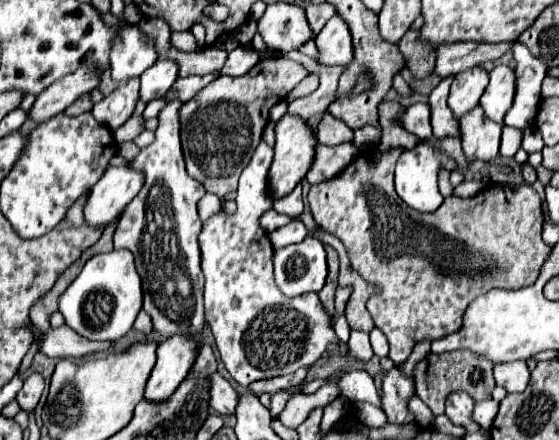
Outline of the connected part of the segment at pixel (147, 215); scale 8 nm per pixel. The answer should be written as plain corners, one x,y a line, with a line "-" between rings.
170,101
160,111
154,143
144,147
130,163
130,167
144,173
144,185
118,221
114,249
130,249
134,253
144,289
144,311
152,317
154,329
162,337
188,335
200,343
206,319
202,305
204,279
198,245
202,221
198,217
198,201
206,189
186,173
180,145
180,115
174,109
176,105

